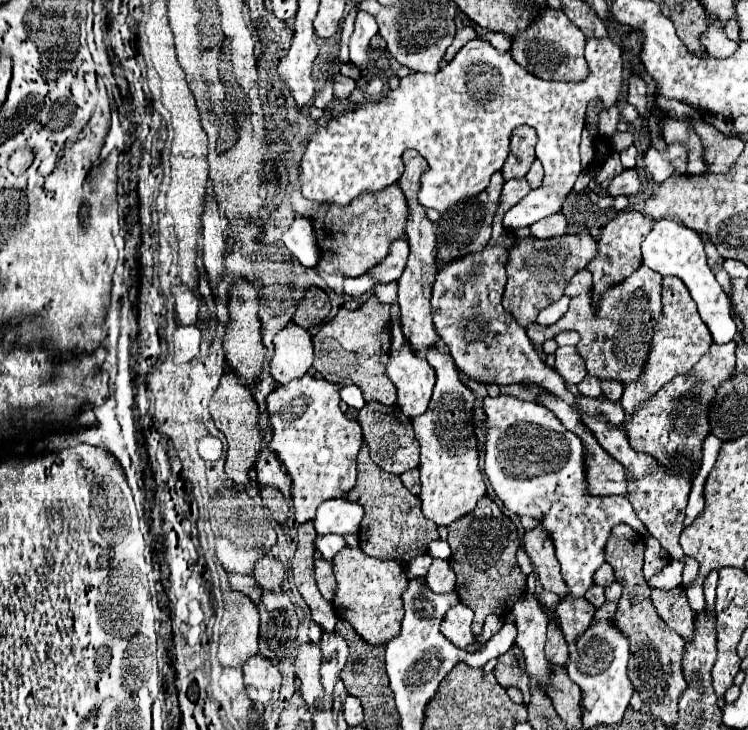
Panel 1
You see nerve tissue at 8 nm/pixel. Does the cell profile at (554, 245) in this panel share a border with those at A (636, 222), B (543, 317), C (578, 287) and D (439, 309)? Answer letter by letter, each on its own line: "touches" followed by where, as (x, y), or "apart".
A: touches (594, 256)
B: touches (547, 306)
C: touches (571, 278)
D: touches (504, 288)

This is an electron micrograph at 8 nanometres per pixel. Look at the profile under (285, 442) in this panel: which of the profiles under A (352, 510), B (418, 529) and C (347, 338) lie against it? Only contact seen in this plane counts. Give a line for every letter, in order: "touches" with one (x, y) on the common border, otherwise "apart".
A: touches (322, 502)
B: touches (356, 469)
C: touches (329, 381)

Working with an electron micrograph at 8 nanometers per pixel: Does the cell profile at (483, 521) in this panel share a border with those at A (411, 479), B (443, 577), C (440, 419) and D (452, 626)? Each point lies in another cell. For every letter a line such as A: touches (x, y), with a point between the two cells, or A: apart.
A: apart
B: touches (454, 574)
C: touches (468, 512)
D: touches (473, 615)

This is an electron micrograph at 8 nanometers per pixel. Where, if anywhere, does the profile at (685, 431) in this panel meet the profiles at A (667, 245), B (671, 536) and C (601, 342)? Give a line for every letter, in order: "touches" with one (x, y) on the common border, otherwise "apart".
A: touches (722, 343)
B: touches (654, 456)
C: apart

